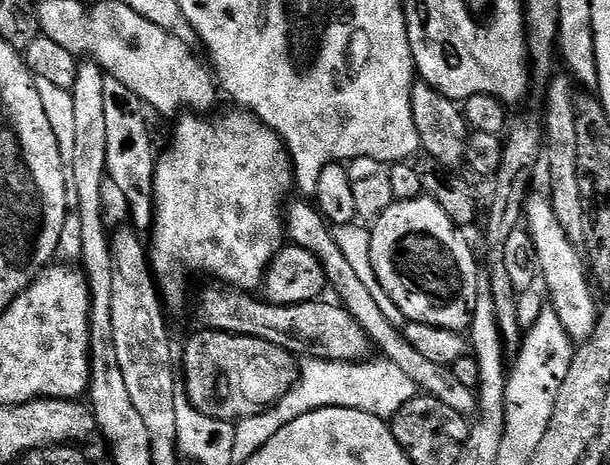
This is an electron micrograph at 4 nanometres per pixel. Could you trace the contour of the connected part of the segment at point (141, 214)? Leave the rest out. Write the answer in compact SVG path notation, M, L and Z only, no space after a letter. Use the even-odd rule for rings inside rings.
M131 100L125 107L114 101L108 104L106 120L107 175L123 189L130 206L130 222L140 234L149 233L154 227L154 166L156 151L147 122L140 118L142 106Z

